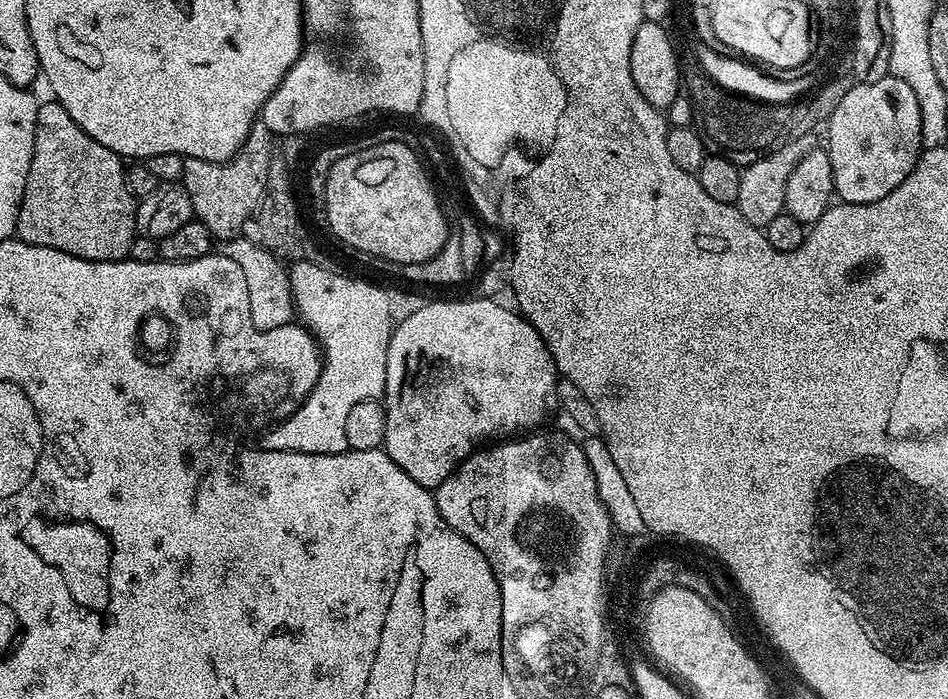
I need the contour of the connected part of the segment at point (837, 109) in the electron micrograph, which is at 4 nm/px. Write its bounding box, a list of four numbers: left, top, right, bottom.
[826,74,924,204]

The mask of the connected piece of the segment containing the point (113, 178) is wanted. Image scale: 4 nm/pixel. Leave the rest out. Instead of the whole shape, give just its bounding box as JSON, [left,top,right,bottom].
[16,98,138,261]

